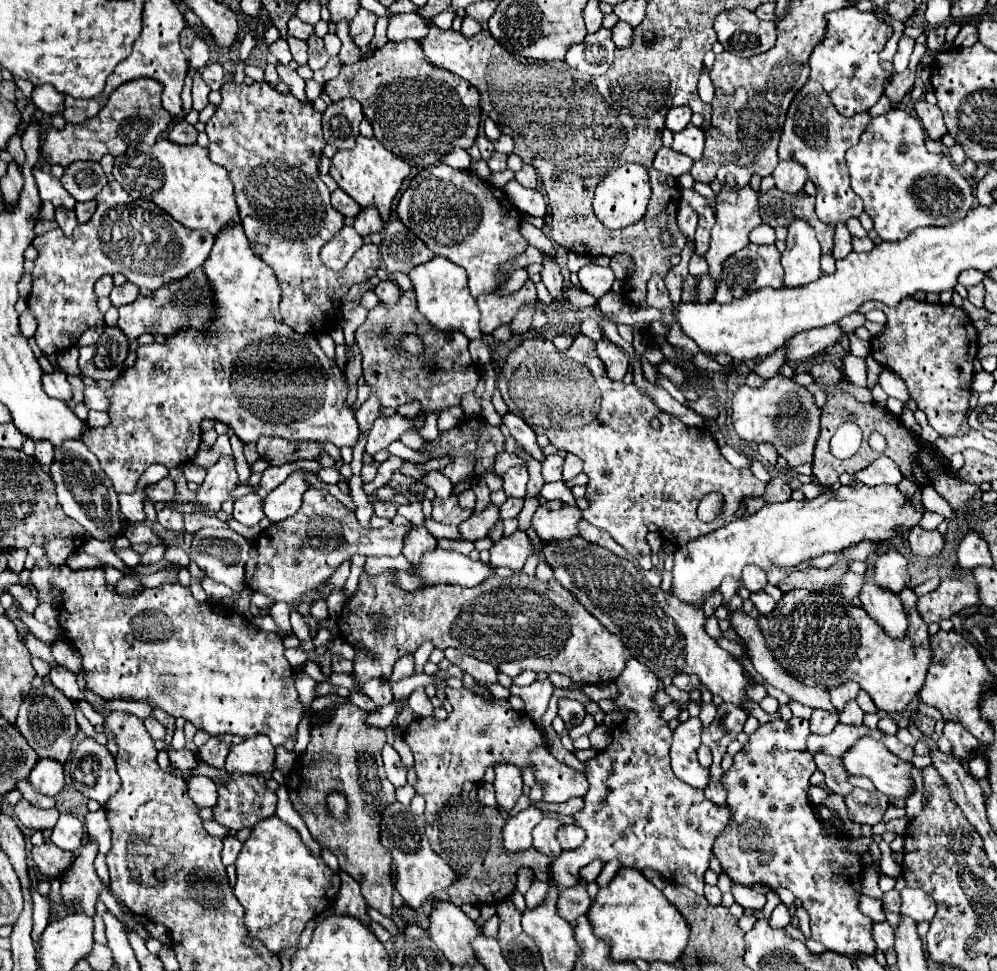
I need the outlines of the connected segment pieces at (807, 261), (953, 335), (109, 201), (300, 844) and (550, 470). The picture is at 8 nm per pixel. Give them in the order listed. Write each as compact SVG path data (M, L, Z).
M794 221L788 227L782 267L786 287L802 287L822 275L820 243L816 241L816 233L812 233L812 227L806 221Z
M906 297L896 309L880 303L864 303L862 309L882 309L888 317L884 331L870 341L870 355L886 369L894 371L908 385L918 409L926 413L928 423L944 437L956 435L968 413L972 359L978 351L978 333L964 309L944 303L926 303Z
M116 181L98 193L96 203L96 225L78 225L72 237L64 237L60 229L54 229L32 241L38 249L32 271L32 311L38 319L34 337L46 357L62 353L64 345L74 345L88 327L104 323L92 289L102 275L122 273L138 287L156 291L172 281L182 281L188 273L202 267L214 245L210 233L186 229L160 207L152 205L152 201L128 197Z
M276 815L258 821L250 837L244 841L236 861L234 895L242 903L246 915L244 925L254 939L260 939L268 951L280 953L298 943L306 923L334 905L340 889L340 877L322 857L310 853L300 833Z
M556 453L548 455L542 461L542 477L544 477L546 483L554 483L554 481L562 479L562 463L564 463L564 459Z

